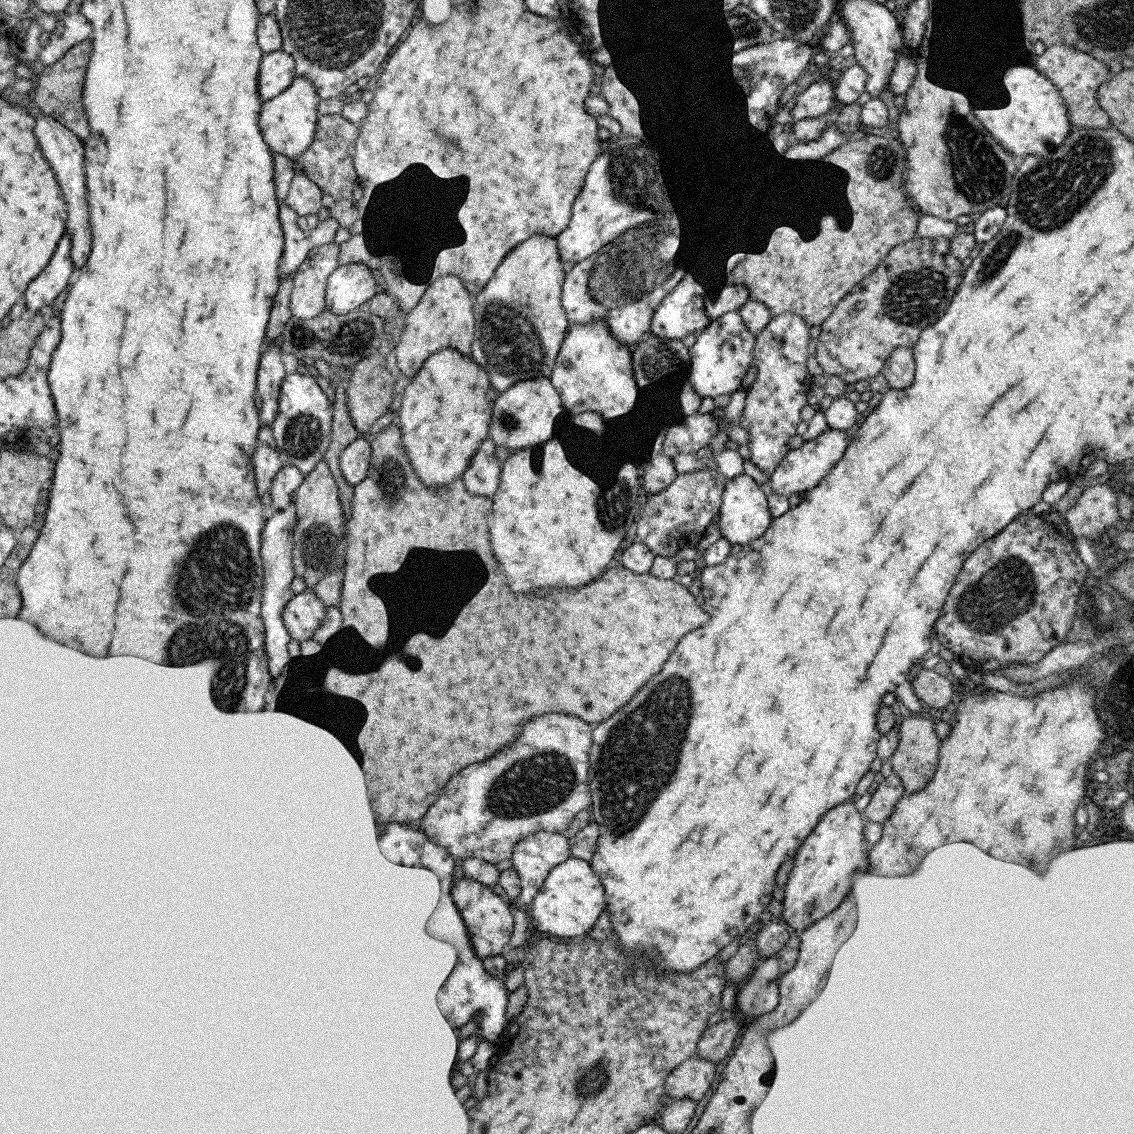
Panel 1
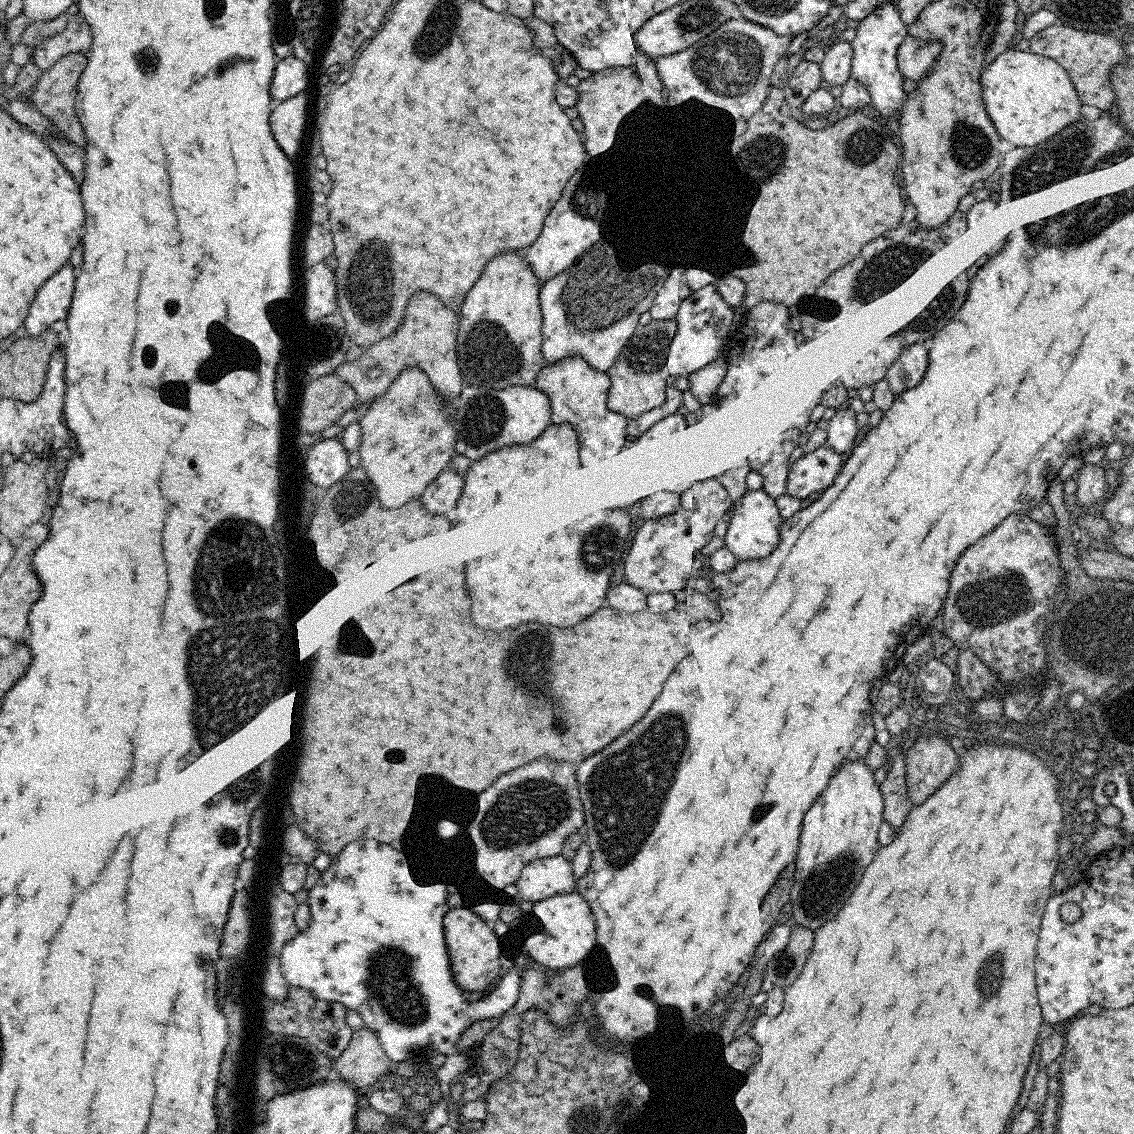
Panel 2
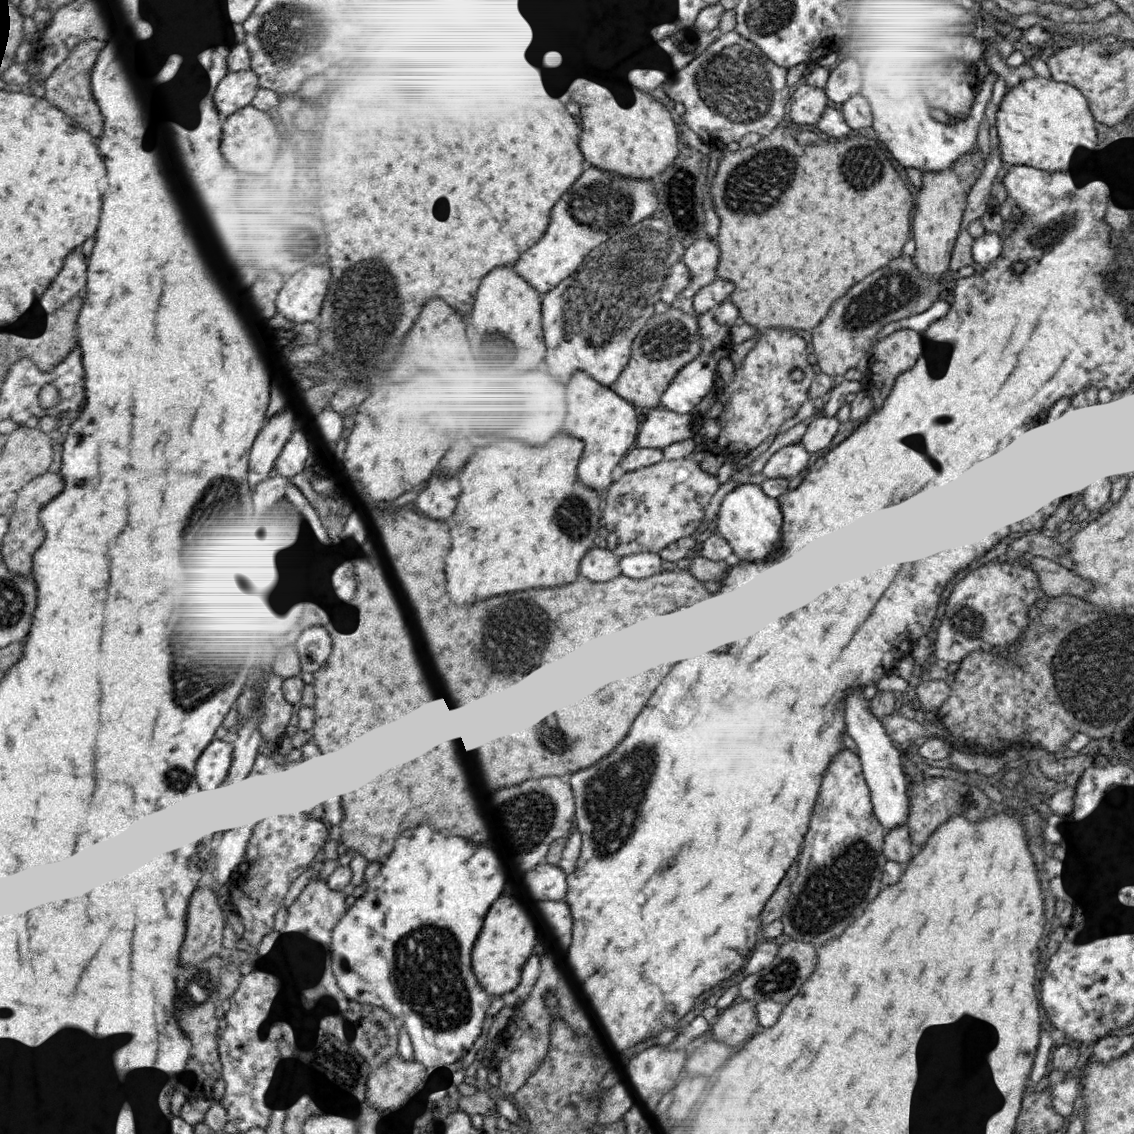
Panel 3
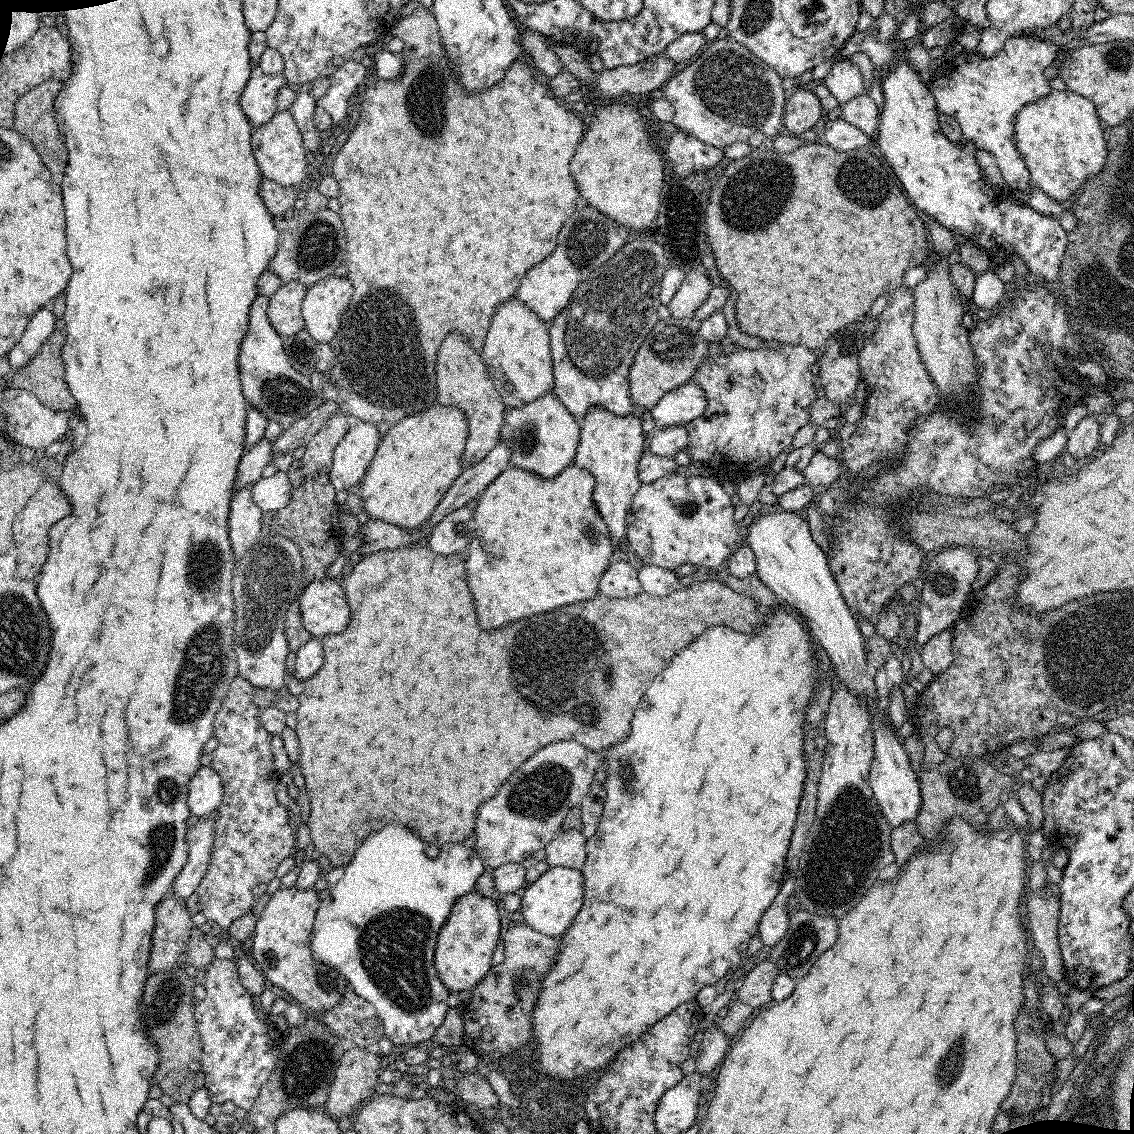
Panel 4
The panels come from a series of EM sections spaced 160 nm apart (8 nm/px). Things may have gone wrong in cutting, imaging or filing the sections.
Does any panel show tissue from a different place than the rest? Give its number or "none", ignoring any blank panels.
none

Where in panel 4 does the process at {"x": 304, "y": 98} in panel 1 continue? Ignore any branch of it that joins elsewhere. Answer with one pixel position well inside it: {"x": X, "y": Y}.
{"x": 280, "y": 147}

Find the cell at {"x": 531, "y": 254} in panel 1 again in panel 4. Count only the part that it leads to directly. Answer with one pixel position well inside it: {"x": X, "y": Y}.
{"x": 516, "y": 353}

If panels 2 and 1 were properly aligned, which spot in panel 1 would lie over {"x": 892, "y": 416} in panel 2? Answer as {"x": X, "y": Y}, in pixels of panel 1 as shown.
{"x": 888, "y": 414}

